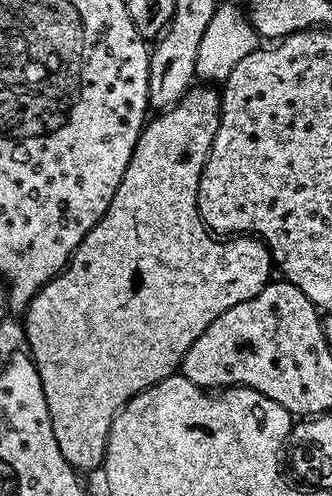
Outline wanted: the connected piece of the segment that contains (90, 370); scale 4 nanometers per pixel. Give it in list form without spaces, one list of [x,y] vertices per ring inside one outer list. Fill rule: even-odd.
[[[201,83],[191,87],[169,109],[162,109],[156,114],[157,118],[150,120],[142,129],[139,139],[135,143],[135,151],[131,155],[131,163],[127,163],[127,171],[123,171],[123,183],[119,183],[119,191],[115,191],[115,199],[111,199],[111,207],[87,231],[87,239],[79,243],[79,247],[71,255],[71,259],[65,264],[65,269],[55,279],[51,279],[31,299],[31,303],[23,310],[25,317],[25,341],[27,352],[37,364],[39,379],[43,383],[43,395],[47,399],[47,411],[51,415],[51,427],[55,431],[55,443],[59,443],[59,451],[63,451],[63,459],[72,469],[84,471],[84,469],[100,470],[105,464],[105,448],[107,447],[107,435],[111,431],[111,423],[115,415],[137,393],[142,393],[147,387],[159,383],[163,379],[174,376],[181,368],[181,361],[187,355],[191,343],[223,315],[235,303],[243,303],[247,299],[255,299],[262,287],[270,284],[269,269],[271,270],[271,258],[269,247],[256,235],[233,235],[228,239],[222,239],[206,229],[205,222],[201,219],[201,213],[197,209],[197,192],[199,191],[199,179],[205,166],[205,160],[213,146],[213,140],[219,127],[221,118],[221,94],[216,88]]]

